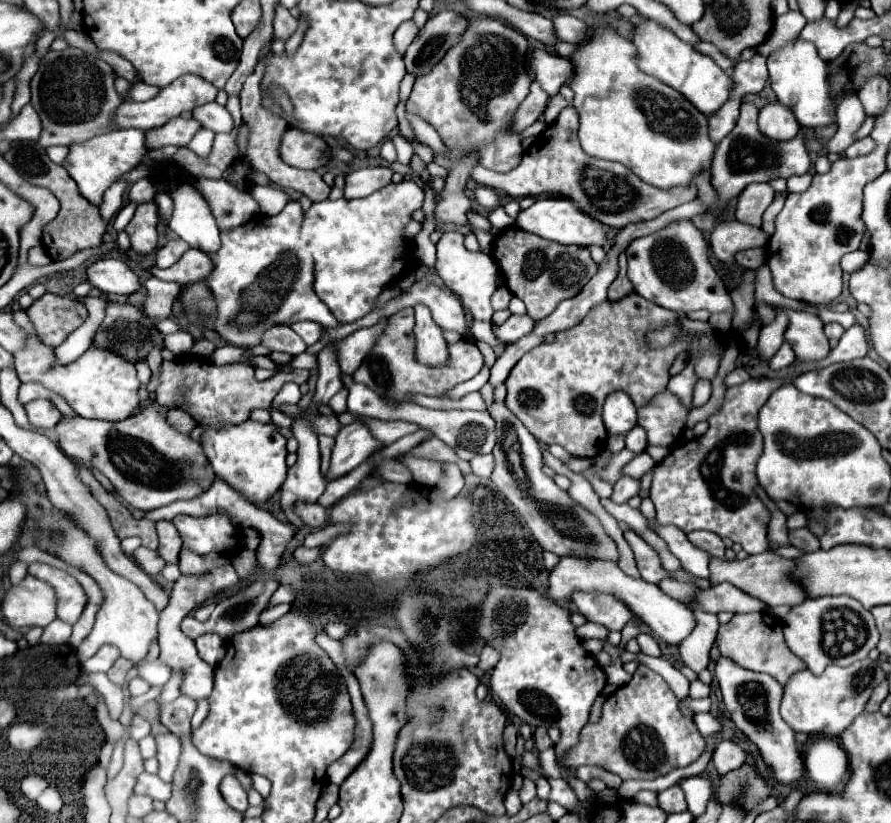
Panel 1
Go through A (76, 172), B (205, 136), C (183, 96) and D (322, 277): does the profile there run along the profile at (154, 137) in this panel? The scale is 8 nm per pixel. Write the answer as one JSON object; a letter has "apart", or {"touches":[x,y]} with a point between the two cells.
{"A":{"touches":[143,141]},"B":{"touches":[194,135]},"C":{"touches":[162,124]},"D":"apart"}

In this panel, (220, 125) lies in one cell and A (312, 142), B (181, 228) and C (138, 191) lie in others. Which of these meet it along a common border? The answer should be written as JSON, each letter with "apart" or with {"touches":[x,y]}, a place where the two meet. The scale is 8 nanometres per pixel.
{"A":"apart","B":"apart","C":"apart"}

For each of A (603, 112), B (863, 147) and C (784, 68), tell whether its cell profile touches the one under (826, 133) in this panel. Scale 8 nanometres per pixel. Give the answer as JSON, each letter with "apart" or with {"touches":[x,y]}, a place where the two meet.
{"A":{"touches":[711,177]},"B":"apart","C":{"touches":[821,126]}}

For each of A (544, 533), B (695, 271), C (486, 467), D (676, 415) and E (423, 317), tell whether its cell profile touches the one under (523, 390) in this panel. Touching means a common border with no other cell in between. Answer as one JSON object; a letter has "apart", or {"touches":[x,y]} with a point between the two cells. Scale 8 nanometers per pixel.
{"A":{"touches":[522,422]},"B":{"touches":[654,302]},"C":"apart","D":{"touches":[651,398]},"E":"apart"}

